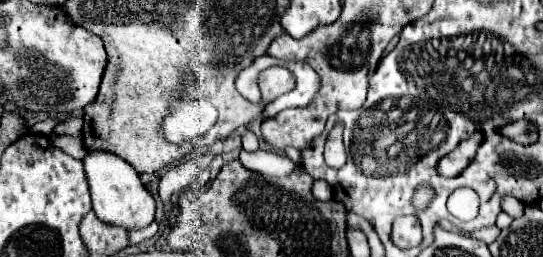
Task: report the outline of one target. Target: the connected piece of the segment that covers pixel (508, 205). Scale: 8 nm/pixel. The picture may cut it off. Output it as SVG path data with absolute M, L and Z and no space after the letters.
M504 196L504 198L502 198L502 210L508 212L510 216L518 218L518 216L522 214L522 204L520 204L520 200L516 200L516 198L512 198L512 196Z

